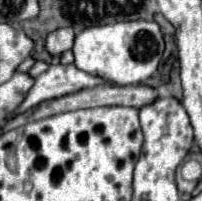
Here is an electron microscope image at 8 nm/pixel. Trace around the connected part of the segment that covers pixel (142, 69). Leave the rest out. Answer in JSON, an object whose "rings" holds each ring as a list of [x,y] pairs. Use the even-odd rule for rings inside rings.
{"rings":[[[122,21],[88,27],[74,39],[74,65],[110,85],[136,85],[150,79],[164,59],[164,37],[154,21]]]}

